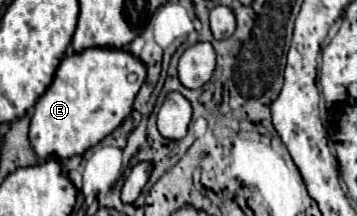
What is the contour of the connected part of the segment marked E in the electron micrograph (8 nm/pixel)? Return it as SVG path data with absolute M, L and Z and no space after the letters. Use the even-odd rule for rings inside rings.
M86 48L84 52L66 54L46 88L46 92L38 98L32 110L32 124L30 124L30 142L40 160L56 154L58 158L70 158L76 154L84 154L90 146L98 144L102 138L112 134L132 112L134 98L142 84L146 82L148 66L134 56L132 52L118 50L118 48Z

